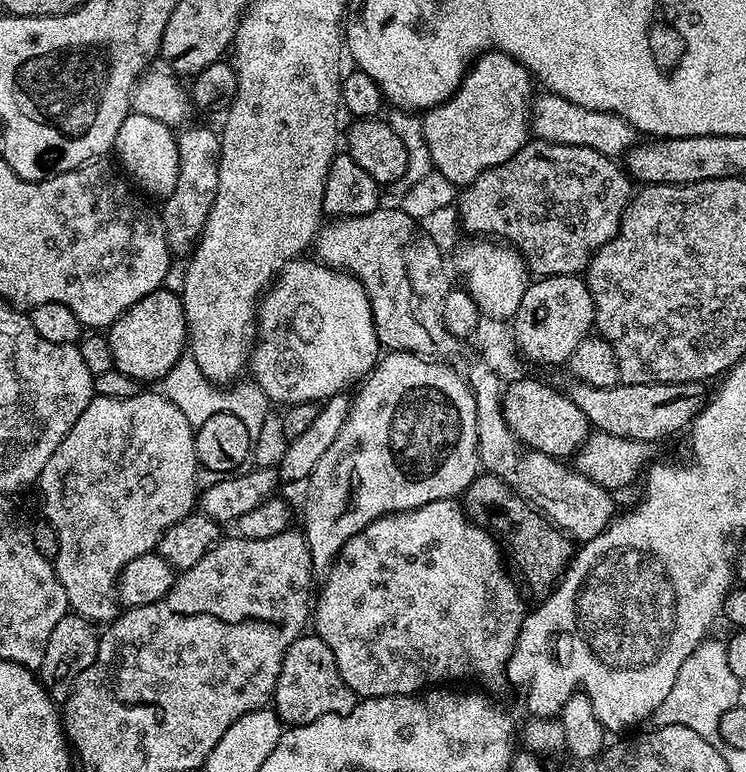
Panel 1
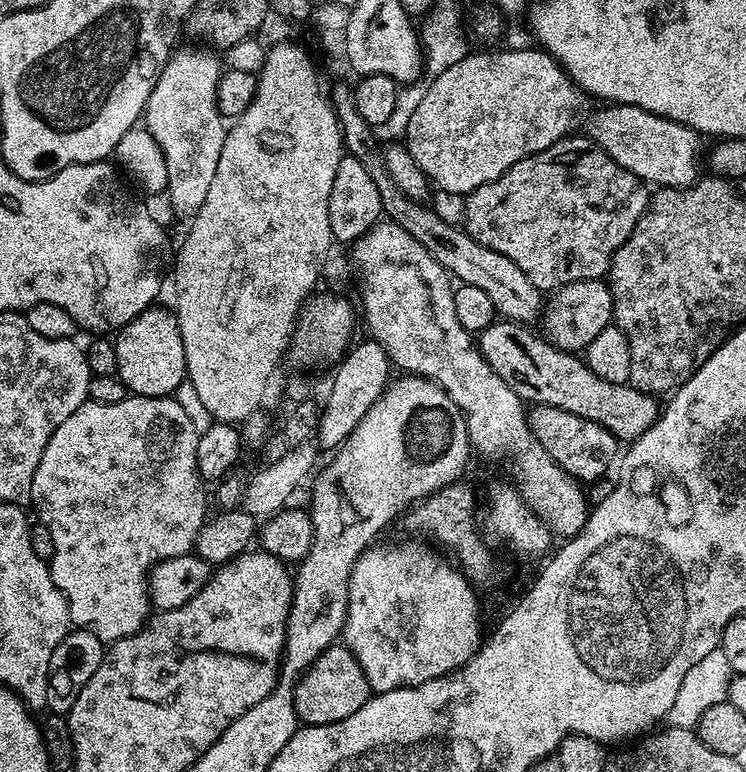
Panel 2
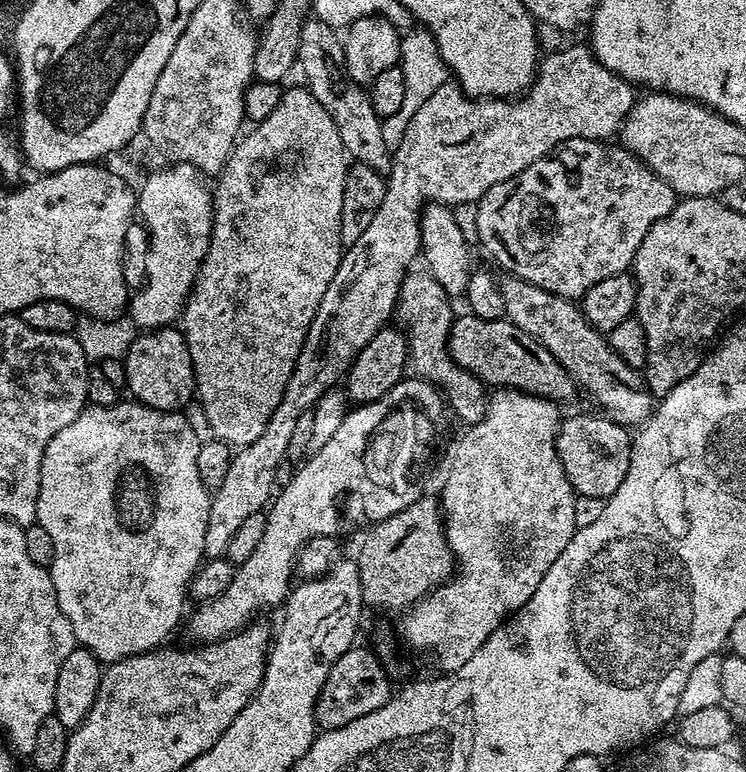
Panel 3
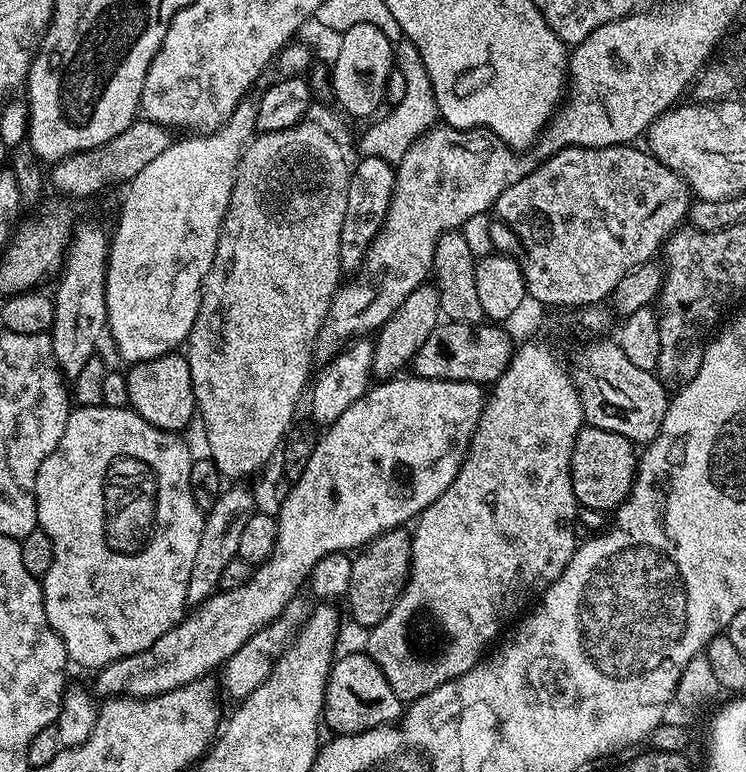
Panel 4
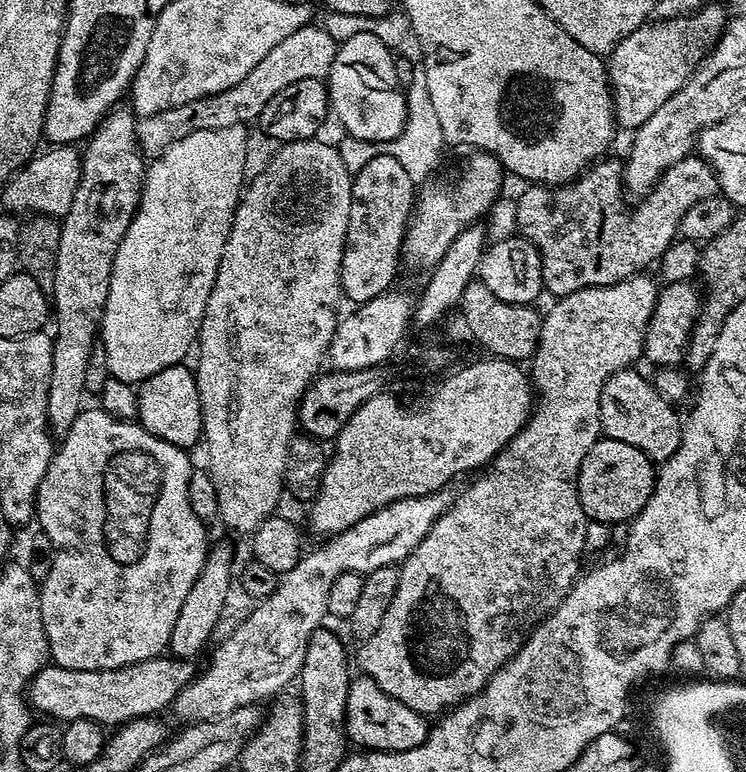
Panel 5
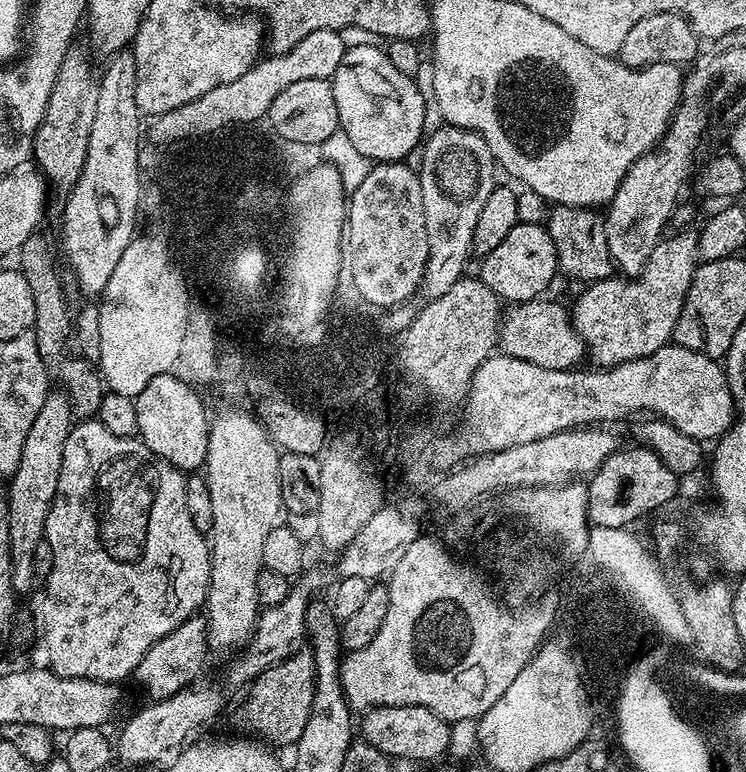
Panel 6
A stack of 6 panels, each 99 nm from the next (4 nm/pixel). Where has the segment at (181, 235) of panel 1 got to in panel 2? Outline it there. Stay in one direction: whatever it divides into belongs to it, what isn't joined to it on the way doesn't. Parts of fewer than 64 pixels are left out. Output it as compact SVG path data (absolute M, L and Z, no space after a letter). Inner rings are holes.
M207 47L182 48L173 51L168 65L156 79L154 90L144 107L142 124L165 155L169 174L166 198L178 211L194 214L202 202L206 202L210 182L214 182L214 170L218 170L218 158L222 158L226 117L216 105L222 60Z

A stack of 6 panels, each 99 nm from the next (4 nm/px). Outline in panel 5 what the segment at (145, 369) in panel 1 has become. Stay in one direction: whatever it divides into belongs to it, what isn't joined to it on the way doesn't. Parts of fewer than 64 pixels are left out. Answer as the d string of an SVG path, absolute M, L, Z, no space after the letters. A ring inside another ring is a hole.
M187 363L166 366L139 385L138 423L150 434L188 450L195 440L201 439L204 430L204 415L200 409L200 395L196 385L196 374Z

